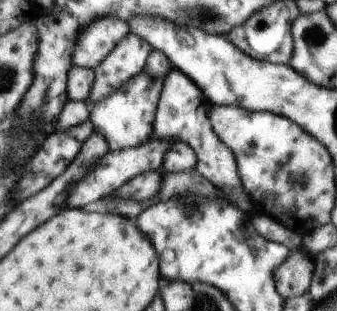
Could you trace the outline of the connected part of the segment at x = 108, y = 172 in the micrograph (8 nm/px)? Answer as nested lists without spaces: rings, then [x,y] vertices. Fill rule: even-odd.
[[[152,138],[149,143],[140,144],[140,146],[124,148],[122,151],[109,151],[106,156],[102,156],[97,167],[90,168],[88,174],[80,182],[76,182],[72,186],[72,194],[68,198],[68,206],[70,208],[80,208],[84,204],[90,204],[96,202],[96,200],[109,197],[114,190],[118,190],[120,186],[124,186],[132,178],[149,171],[161,170],[162,160],[164,160],[166,152],[172,148],[174,142],[175,140],[160,140],[160,138],[156,140],[156,138]]]

